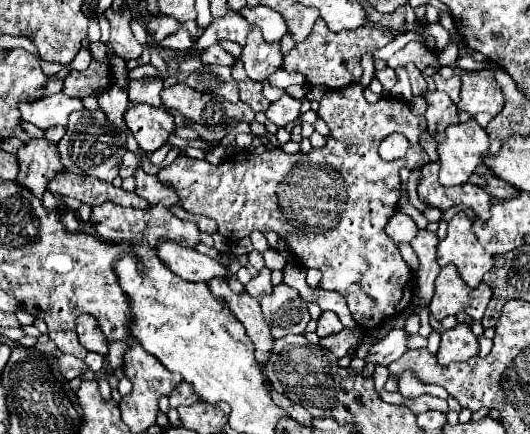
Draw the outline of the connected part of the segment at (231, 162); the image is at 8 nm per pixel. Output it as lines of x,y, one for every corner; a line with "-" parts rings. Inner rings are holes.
350,84
346,88
328,92
320,100
318,114
330,128
330,136
326,138
326,146
322,148
312,148
306,154
286,154
280,148
272,150
272,154
236,152
218,166
210,164
206,158
196,160
180,154
170,166
158,172
158,180
172,182
186,211
204,214
216,220
218,232
232,246
242,238
248,238
254,230
276,232
294,252
298,264
302,264
304,268
316,268
324,274
320,288
340,292
346,298
354,320
362,328
372,330
378,328
386,318
400,314
408,304
412,304
412,270
400,256
398,246
386,236
384,226
386,220
394,214
400,200
398,170
404,166
422,166
430,158
420,146
420,136
426,132
426,118
414,116
408,103
394,98
380,98
376,104
368,104
362,96
362,90
364,88
358,84
-
390,132
402,132
410,140
408,154
394,162
386,162
378,156
378,144

